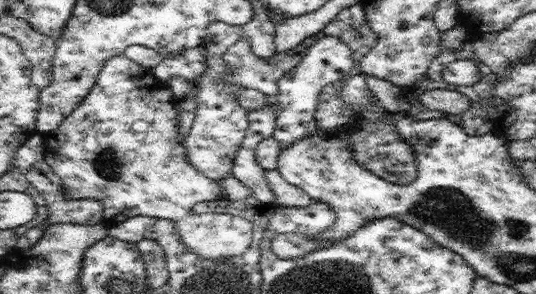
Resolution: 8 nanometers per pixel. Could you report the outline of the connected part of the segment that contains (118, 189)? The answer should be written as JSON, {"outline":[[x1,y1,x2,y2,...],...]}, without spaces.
{"outline":[[118,55,116,59,112,59,112,63,106,63,104,71,100,73,100,79,98,79,98,85,92,89,92,93,86,97,86,101,68,117,64,119,64,123,52,131,52,133,42,133,42,137,46,139,48,143,48,157,46,161,52,165,52,169,64,179,64,185,66,185,66,193,72,197,72,199,98,199,104,203,106,207,106,219,104,223,108,227,114,227,118,223,124,223,128,219,134,219,134,217,154,217,154,219,172,219,174,221,174,227,176,231,180,233,180,239,182,243,186,243,186,247,194,253,198,253,200,257,204,259,228,259,232,255,244,255,248,249,250,249,250,243,252,243,252,223,246,221,244,217,236,217,236,215,230,215,230,213,194,213,192,207,196,203,202,203,202,201,214,201,222,187,218,181,202,175,200,171,196,171,192,167,192,163,186,159,186,151,184,151,184,145,182,145,182,137,178,135,178,105,174,103,172,99,172,93,166,89,164,83,160,83,154,75,152,75,152,69,142,69,140,65,136,65,136,61,130,61,126,55]]}

